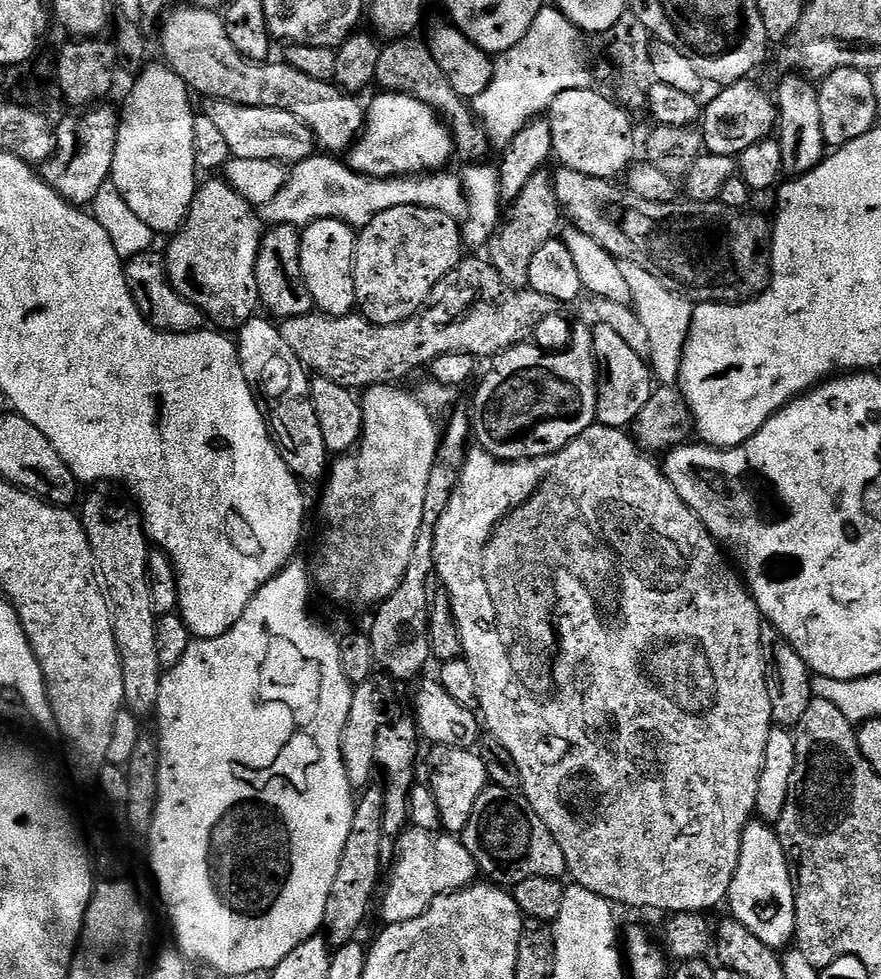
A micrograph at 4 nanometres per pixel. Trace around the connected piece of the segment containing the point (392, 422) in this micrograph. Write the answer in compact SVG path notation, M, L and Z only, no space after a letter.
M375 384L363 393L364 434L354 454L344 454L331 461L323 485L320 516L324 525L316 544L314 584L340 604L379 606L387 596L394 594L394 590L398 590L398 582L402 582L402 574L406 574L406 566L410 566L414 542L418 542L418 530L424 517L426 482L430 482L430 470L436 461L440 436L438 424L436 428L428 413L429 405L424 405L418 397L400 388L403 387L396 384Z

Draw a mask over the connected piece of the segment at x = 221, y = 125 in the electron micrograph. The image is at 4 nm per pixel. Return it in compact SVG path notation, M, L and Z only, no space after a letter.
M212 100L206 108L210 122L218 125L218 131L226 137L233 156L238 158L266 158L278 160L285 166L295 166L308 160L317 151L316 135L302 118L294 118L286 110L246 106L229 100Z

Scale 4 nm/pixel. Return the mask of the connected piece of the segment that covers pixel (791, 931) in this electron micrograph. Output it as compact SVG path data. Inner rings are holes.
M749 823L742 834L738 870L730 882L727 907L732 907L731 919L742 922L766 946L784 950L796 938L796 886L792 869L782 850L780 837L773 825Z

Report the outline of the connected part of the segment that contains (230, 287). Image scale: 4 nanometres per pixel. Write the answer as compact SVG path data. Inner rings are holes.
M208 178L197 187L188 217L180 231L171 237L172 245L166 251L168 265L168 280L184 298L194 302L221 329L239 330L247 320L257 315L256 308L261 307L256 263L260 254L262 239L262 221L257 209L242 194L238 194L223 178Z

